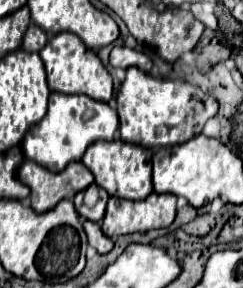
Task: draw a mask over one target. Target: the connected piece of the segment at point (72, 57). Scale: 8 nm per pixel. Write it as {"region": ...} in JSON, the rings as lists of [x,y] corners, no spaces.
{"region":[[[58,33],[56,37],[52,37],[48,41],[48,45],[40,51],[40,57],[46,67],[46,79],[48,79],[50,91],[82,93],[82,95],[88,95],[90,99],[96,99],[96,101],[104,101],[104,103],[110,101],[110,97],[112,97],[110,73],[106,71],[106,67],[98,59],[98,55],[94,51],[90,51],[80,41],[80,37],[76,37],[74,33]]]}

